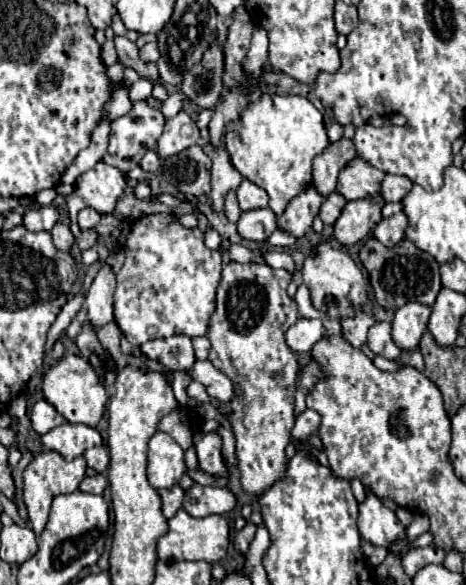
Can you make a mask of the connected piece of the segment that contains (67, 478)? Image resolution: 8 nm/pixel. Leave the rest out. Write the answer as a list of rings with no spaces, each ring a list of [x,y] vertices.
[[[44,450],[42,454],[32,458],[32,462],[26,466],[26,470],[22,474],[22,480],[24,480],[24,484],[22,484],[22,500],[26,504],[30,526],[32,526],[36,536],[40,536],[40,532],[44,530],[44,526],[48,522],[52,498],[56,494],[68,494],[68,492],[78,490],[78,484],[82,482],[84,476],[86,476],[86,462],[84,462],[82,456],[74,458],[72,462],[66,462],[58,452]]]

